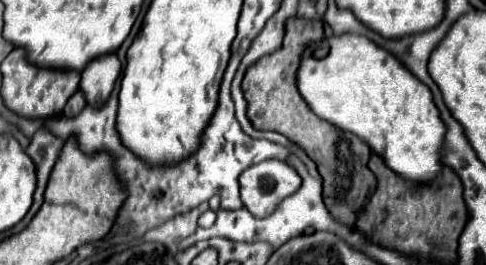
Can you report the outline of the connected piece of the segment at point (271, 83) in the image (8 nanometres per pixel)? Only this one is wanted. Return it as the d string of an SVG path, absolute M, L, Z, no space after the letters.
M299 16L289 18L285 22L283 46L275 50L275 54L267 54L259 58L259 62L251 64L247 68L241 88L247 98L247 116L251 124L259 130L281 132L283 136L299 144L315 160L323 176L323 200L329 212L333 214L333 218L347 226L355 226L357 212L365 206L371 190L375 188L375 176L367 168L367 162L371 158L371 148L349 130L341 130L315 116L307 108L295 84L299 54L303 52L307 42L317 42L321 38L323 38L321 20L303 20Z

